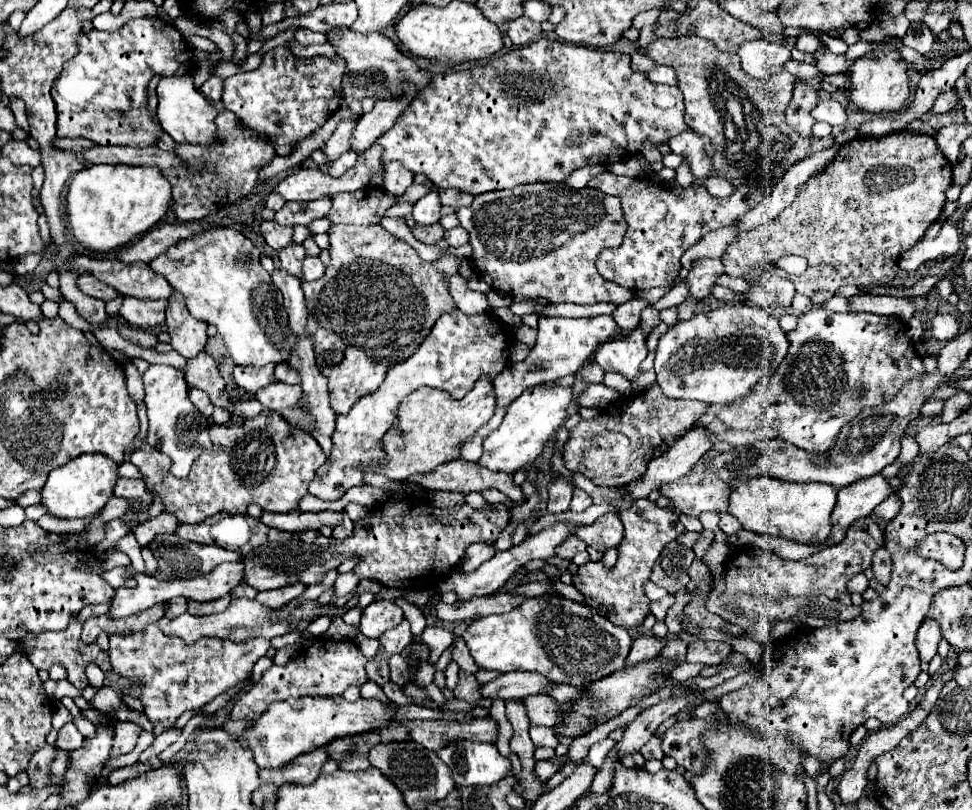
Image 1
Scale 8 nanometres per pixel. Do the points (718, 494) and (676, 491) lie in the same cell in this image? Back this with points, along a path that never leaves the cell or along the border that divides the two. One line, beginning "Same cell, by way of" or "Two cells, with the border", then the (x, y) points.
Same cell, by way of (718, 493)

